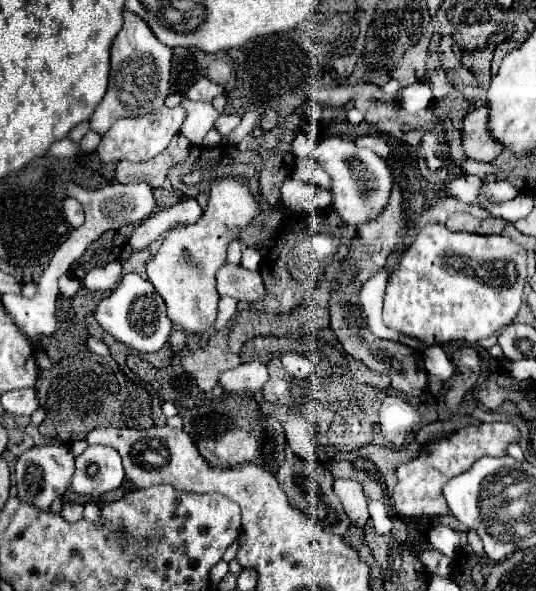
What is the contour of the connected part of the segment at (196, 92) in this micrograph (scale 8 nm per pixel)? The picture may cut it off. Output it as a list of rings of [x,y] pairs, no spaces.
[[[202,76],[202,78],[198,78],[192,86],[190,86],[190,90],[186,92],[186,96],[190,98],[190,100],[206,100],[206,102],[210,102],[214,96],[218,96],[218,94],[224,94],[224,88],[220,86],[220,84],[216,84],[216,82],[212,82],[212,80],[208,80],[206,76]]]

